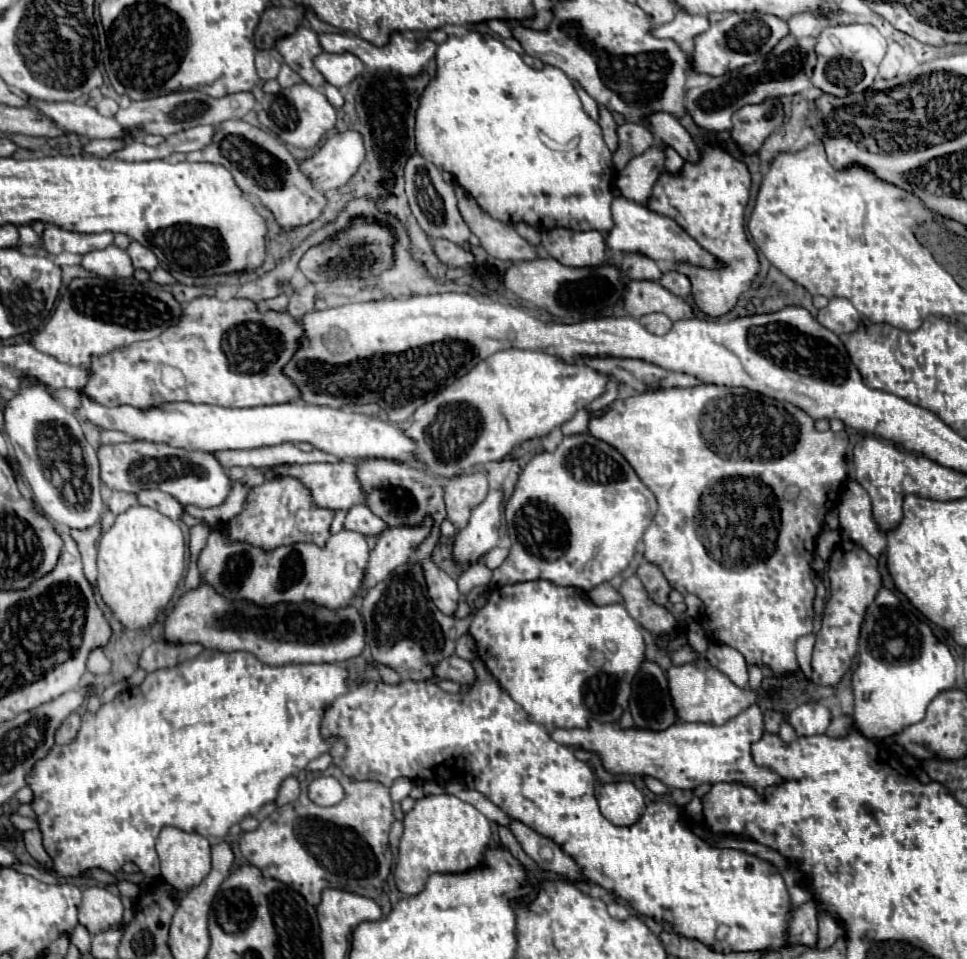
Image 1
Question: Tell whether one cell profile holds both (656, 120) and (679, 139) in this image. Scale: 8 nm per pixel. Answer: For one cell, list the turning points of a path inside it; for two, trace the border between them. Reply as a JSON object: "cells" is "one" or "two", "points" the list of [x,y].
{"cells":"one","points":[[680,136]]}

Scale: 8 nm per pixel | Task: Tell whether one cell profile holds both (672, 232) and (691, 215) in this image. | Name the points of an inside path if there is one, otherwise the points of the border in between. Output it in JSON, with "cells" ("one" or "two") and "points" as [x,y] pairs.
{"cells":"two","points":[[647,204],[652,211],[674,219],[706,251],[716,255],[720,261],[723,261]]}

